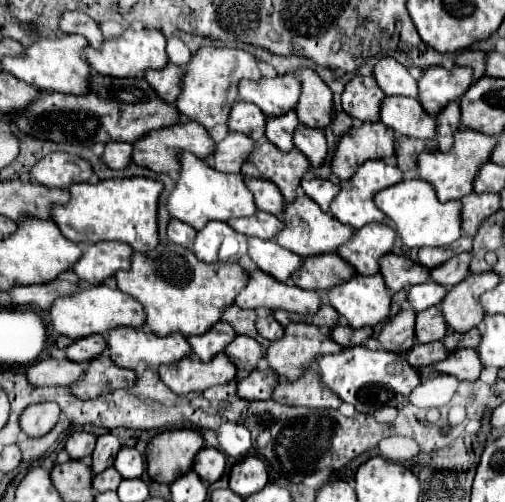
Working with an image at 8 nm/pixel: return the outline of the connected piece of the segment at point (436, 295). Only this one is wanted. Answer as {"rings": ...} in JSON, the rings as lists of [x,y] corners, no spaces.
{"rings":[[[427,281],[427,283],[421,283],[421,285],[415,285],[409,289],[409,303],[417,309],[417,311],[423,311],[427,307],[435,307],[435,305],[441,305],[443,297],[449,293],[449,287],[443,287],[435,281]]]}

